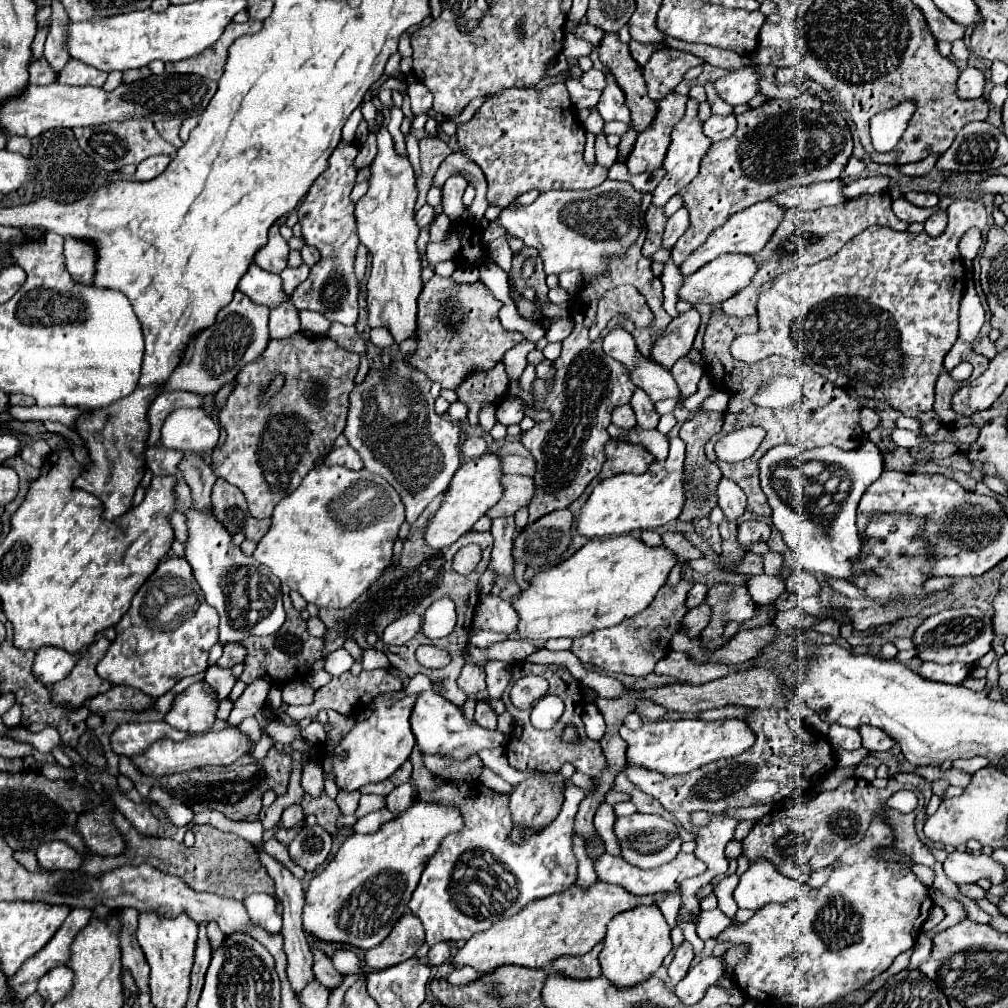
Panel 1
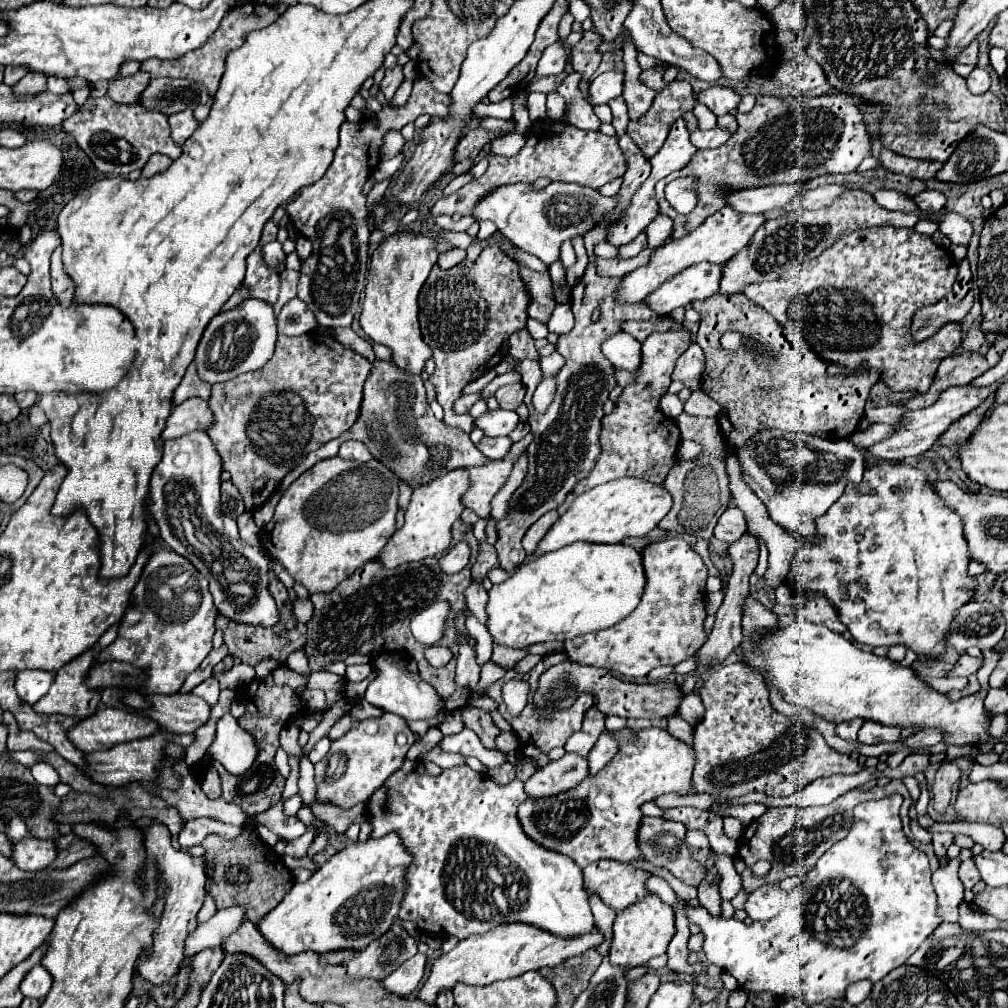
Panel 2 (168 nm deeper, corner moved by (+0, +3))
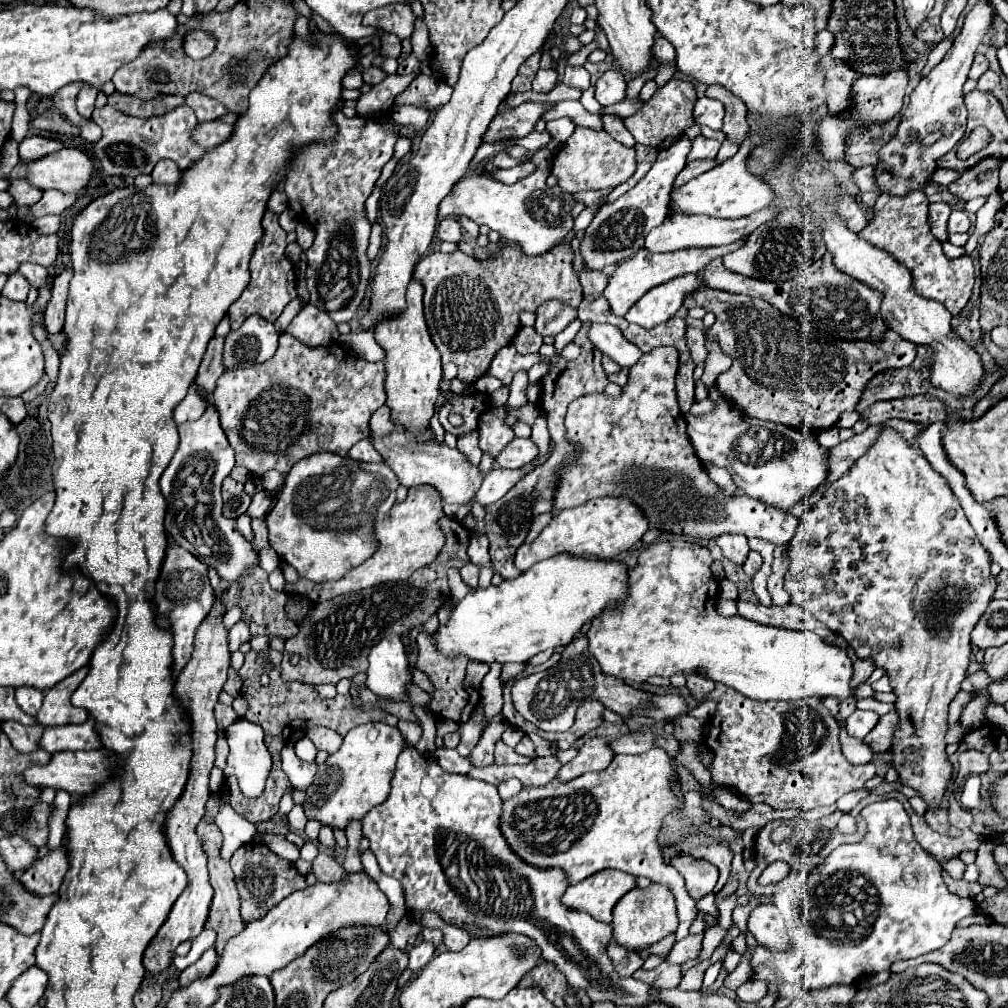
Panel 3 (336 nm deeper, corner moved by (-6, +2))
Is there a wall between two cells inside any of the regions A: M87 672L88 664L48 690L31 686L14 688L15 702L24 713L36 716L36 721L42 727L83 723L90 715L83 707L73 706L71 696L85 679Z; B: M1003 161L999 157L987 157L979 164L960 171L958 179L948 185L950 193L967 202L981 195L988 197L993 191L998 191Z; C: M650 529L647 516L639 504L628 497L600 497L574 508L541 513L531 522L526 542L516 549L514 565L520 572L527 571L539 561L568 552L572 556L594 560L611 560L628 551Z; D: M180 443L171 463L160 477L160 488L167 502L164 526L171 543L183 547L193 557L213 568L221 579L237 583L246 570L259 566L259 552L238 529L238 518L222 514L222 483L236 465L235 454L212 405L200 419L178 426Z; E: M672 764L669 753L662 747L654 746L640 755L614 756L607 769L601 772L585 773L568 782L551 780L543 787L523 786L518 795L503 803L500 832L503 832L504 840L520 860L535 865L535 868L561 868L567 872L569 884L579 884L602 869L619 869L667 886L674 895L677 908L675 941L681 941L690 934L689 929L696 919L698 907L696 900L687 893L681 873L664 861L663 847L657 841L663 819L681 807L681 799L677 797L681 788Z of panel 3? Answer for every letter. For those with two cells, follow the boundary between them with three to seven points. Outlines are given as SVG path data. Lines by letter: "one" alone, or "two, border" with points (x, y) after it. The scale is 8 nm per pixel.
A: two, border (46, 690), (41, 703), (36, 716)
B: one
C: two, border (554, 513), (538, 535), (529, 543), (525, 542)
D: one
E: one

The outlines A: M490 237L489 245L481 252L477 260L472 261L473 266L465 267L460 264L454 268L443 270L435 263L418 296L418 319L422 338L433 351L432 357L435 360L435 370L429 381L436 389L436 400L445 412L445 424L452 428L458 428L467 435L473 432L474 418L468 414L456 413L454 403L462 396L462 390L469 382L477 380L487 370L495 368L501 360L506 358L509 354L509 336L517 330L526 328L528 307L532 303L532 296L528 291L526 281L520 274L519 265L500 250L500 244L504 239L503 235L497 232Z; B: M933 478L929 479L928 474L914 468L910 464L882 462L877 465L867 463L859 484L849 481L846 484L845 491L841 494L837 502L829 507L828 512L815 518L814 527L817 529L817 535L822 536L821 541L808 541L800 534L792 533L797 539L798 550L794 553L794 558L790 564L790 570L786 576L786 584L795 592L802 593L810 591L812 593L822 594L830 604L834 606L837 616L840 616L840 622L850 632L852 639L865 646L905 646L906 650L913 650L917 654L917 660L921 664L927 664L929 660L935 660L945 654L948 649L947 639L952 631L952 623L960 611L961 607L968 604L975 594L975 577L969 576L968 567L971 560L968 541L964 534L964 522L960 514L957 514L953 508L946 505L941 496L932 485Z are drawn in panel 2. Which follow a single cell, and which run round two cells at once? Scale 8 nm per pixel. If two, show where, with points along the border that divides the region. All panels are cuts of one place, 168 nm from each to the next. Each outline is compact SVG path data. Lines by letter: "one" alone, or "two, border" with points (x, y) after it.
A: one
B: one

